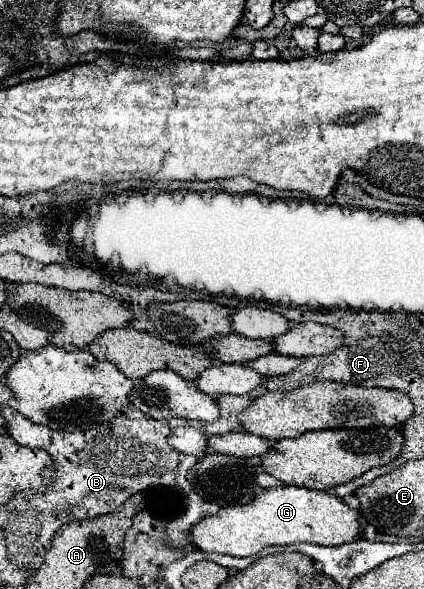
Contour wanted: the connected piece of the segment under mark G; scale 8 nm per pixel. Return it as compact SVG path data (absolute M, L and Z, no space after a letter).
M271 487L245 505L223 507L217 515L209 515L193 525L193 547L203 553L225 553L233 557L249 557L267 545L315 543L343 545L359 539L359 513L347 507L339 497L327 491L305 487Z

